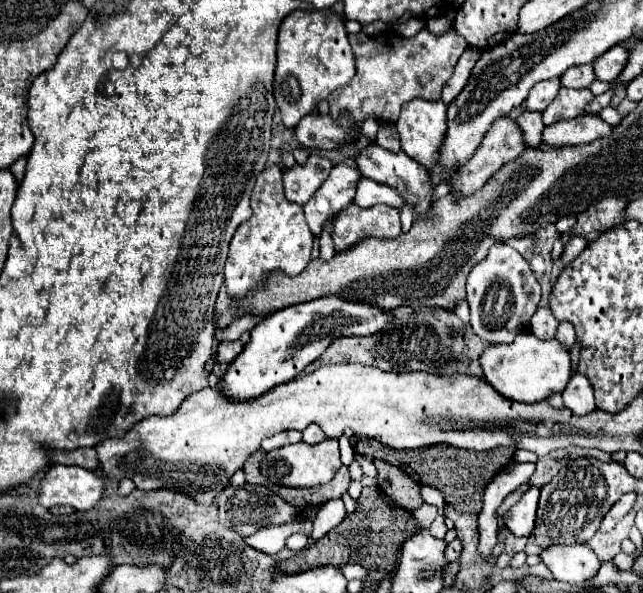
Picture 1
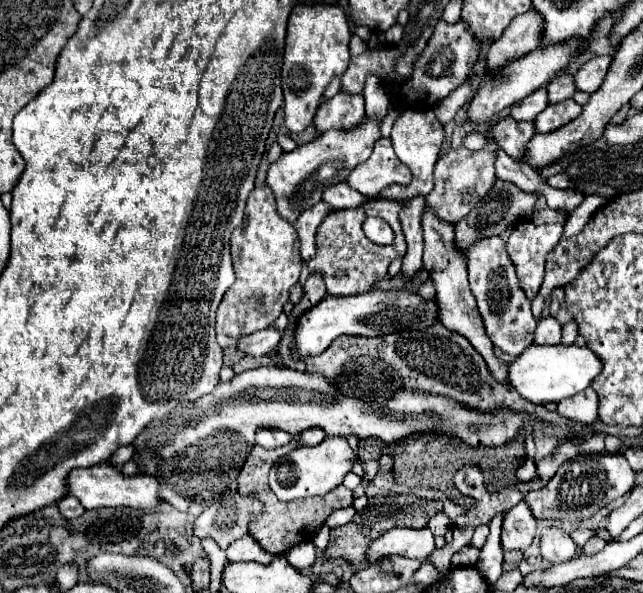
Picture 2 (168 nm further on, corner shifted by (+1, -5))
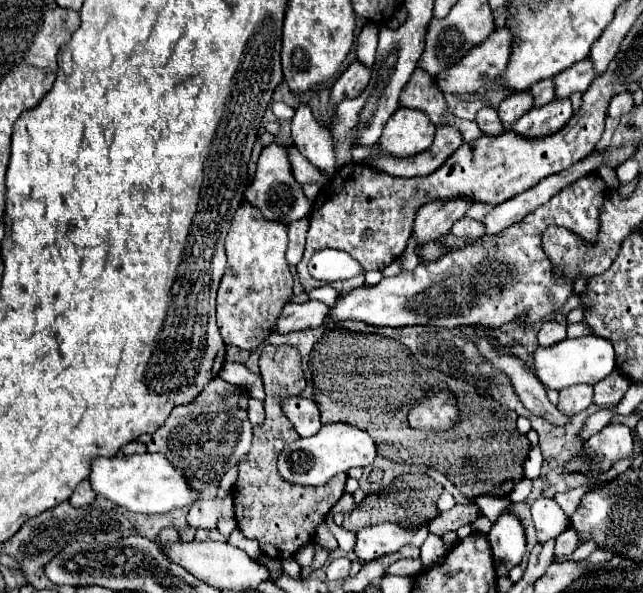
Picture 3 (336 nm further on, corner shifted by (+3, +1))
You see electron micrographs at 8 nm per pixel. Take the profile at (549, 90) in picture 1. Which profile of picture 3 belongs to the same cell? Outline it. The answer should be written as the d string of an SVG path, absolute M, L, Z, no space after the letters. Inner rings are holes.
M520 92L520 94L510 94L508 98L502 100L502 104L498 106L498 116L502 126L508 130L524 112L528 112L532 108L532 98L528 92Z

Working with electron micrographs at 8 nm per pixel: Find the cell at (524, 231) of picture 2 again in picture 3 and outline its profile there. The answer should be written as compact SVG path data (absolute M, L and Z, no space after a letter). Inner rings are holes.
M592 172L574 184L560 190L550 202L528 214L522 222L516 222L514 226L508 226L502 230L502 234L486 236L482 242L468 244L466 248L452 250L450 254L438 258L438 262L432 264L418 264L416 272L400 272L392 278L382 278L380 284L372 288L356 288L348 294L344 294L336 306L330 312L330 318L336 320L362 320L366 324L374 326L414 326L414 324L426 324L426 326L440 326L440 328L456 328L456 326L474 326L480 324L484 328L500 328L506 322L514 322L518 316L526 314L524 328L532 328L536 322L542 322L546 316L556 314L566 300L572 294L574 280L554 280L554 268L546 252L542 250L542 232L550 224L564 226L572 230L576 236L580 236L584 242L596 242L598 236L598 214L602 210L602 200L610 188L606 182L598 176L598 172Z

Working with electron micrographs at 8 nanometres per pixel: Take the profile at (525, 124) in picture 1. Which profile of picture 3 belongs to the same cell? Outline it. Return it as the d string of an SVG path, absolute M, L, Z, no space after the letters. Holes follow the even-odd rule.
M486 106L482 108L478 114L476 114L476 122L478 122L478 128L482 130L482 134L492 134L492 136L498 136L504 132L502 124L500 124L500 118L496 114L496 110L492 106Z

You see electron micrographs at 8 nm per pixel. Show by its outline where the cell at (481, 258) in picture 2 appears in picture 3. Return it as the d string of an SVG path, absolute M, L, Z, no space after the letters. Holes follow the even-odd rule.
M462 216L458 222L454 222L452 232L456 236L468 236L468 244L470 244L470 242L476 242L484 236L484 226L480 222L472 220L470 216Z

